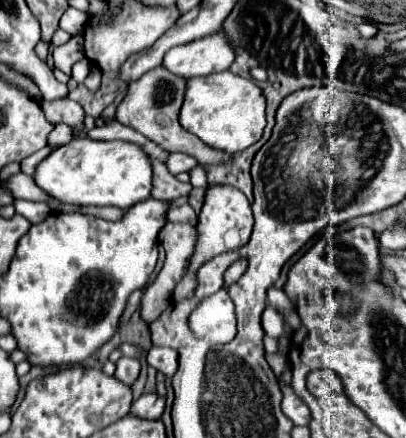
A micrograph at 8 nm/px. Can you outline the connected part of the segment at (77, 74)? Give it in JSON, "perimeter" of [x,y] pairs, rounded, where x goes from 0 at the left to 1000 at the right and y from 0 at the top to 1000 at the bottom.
{"perimeter":[[[204,132],[204,137],[195,137],[190,146],[180,146],[180,155],[175,155],[175,178],[180,178],[190,192],[200,192],[214,174],[219,174],[219,137]]]}

